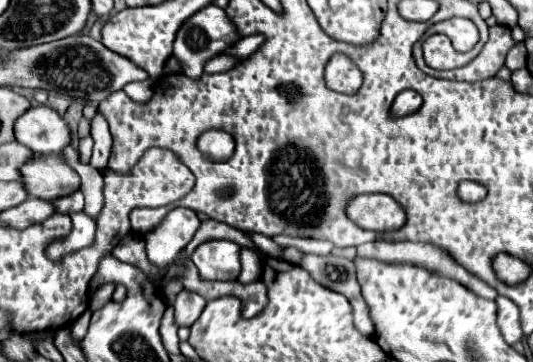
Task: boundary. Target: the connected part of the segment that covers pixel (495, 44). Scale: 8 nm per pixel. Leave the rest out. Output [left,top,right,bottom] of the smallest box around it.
[413,24,513,82]

